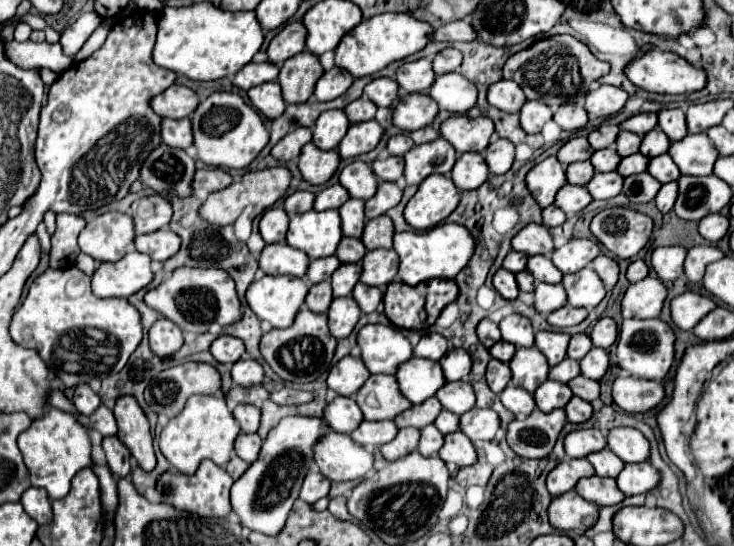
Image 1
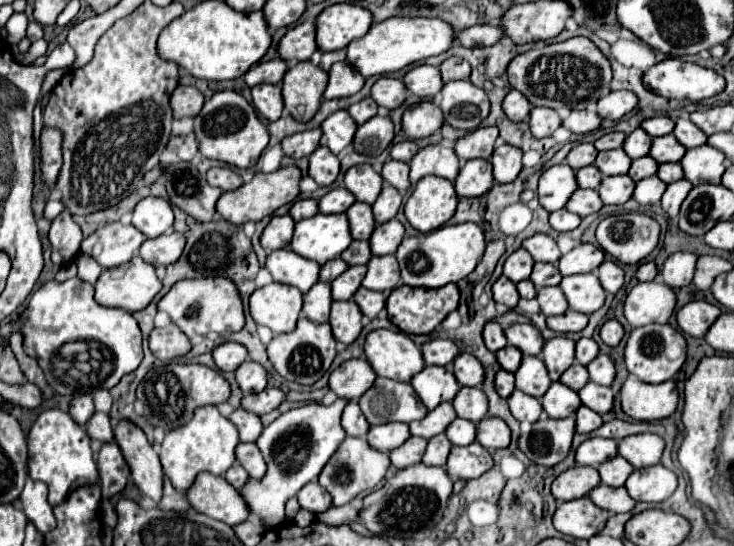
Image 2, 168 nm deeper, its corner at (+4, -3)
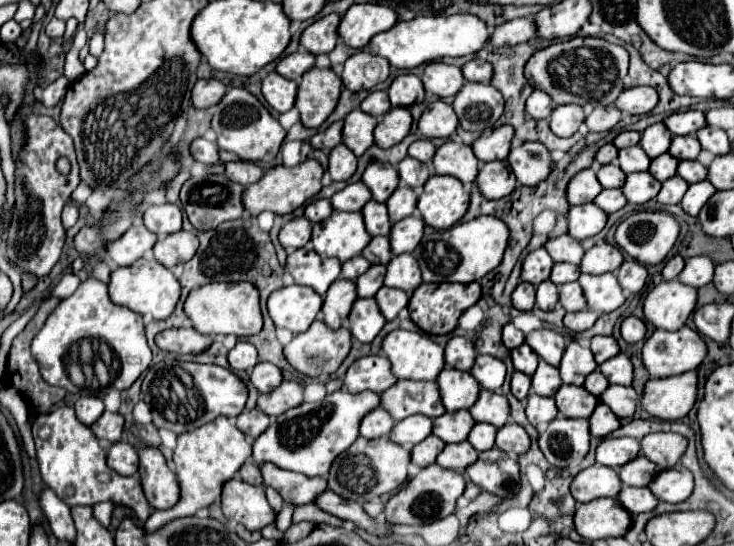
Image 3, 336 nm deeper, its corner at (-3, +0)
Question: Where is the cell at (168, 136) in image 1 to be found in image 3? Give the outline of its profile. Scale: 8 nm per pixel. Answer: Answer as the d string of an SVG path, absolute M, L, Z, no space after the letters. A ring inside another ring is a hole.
M203 137L201 139L195 139L191 143L191 153L195 155L197 161L205 163L205 165L217 165L219 163L219 147L205 141Z

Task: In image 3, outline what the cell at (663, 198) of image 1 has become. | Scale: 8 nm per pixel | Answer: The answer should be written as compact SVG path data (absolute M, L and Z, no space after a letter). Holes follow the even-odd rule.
M699 181L699 183L689 185L689 189L681 201L683 211L689 213L691 217L697 217L701 207L713 197L713 191L715 191L715 187L709 181Z

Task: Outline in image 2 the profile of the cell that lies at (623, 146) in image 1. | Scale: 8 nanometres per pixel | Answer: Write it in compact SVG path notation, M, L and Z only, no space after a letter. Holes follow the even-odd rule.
M636 128L632 134L626 136L622 148L624 148L624 152L626 152L632 160L636 160L636 158L642 158L642 156L648 154L650 144L652 144L652 138L650 138L644 130Z

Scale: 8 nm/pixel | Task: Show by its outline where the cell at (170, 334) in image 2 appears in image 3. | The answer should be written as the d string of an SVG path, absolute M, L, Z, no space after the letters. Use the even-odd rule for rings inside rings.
M165 329L155 337L155 343L163 351L187 355L187 353L201 353L211 347L213 337L203 335L195 329Z

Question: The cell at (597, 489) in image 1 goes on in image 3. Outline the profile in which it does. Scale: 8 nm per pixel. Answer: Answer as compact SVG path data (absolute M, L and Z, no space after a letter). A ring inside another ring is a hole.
M623 487L617 499L629 513L635 513L635 515L649 513L659 503L659 499L649 491L649 487Z

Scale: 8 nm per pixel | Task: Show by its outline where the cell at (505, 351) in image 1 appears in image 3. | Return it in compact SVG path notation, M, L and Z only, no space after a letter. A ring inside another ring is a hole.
M523 343L517 349L513 349L511 351L511 359L513 359L515 369L521 371L521 373L525 373L525 375L533 375L533 371L537 371L539 357L535 355L535 351L527 343Z

